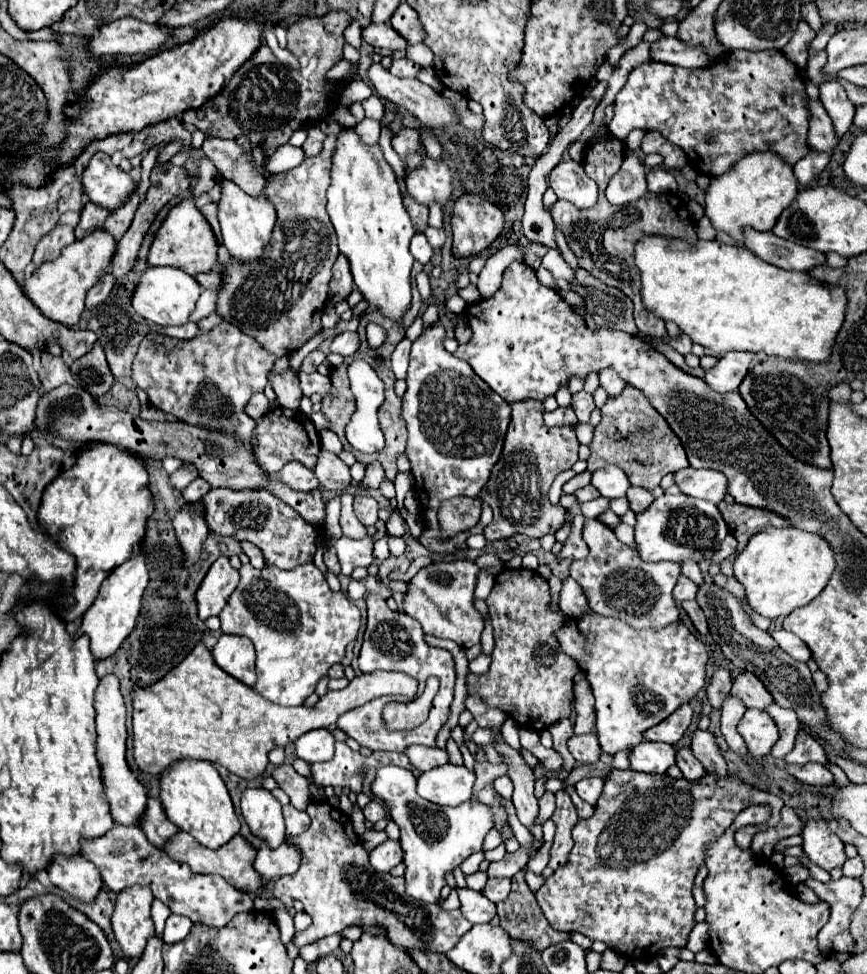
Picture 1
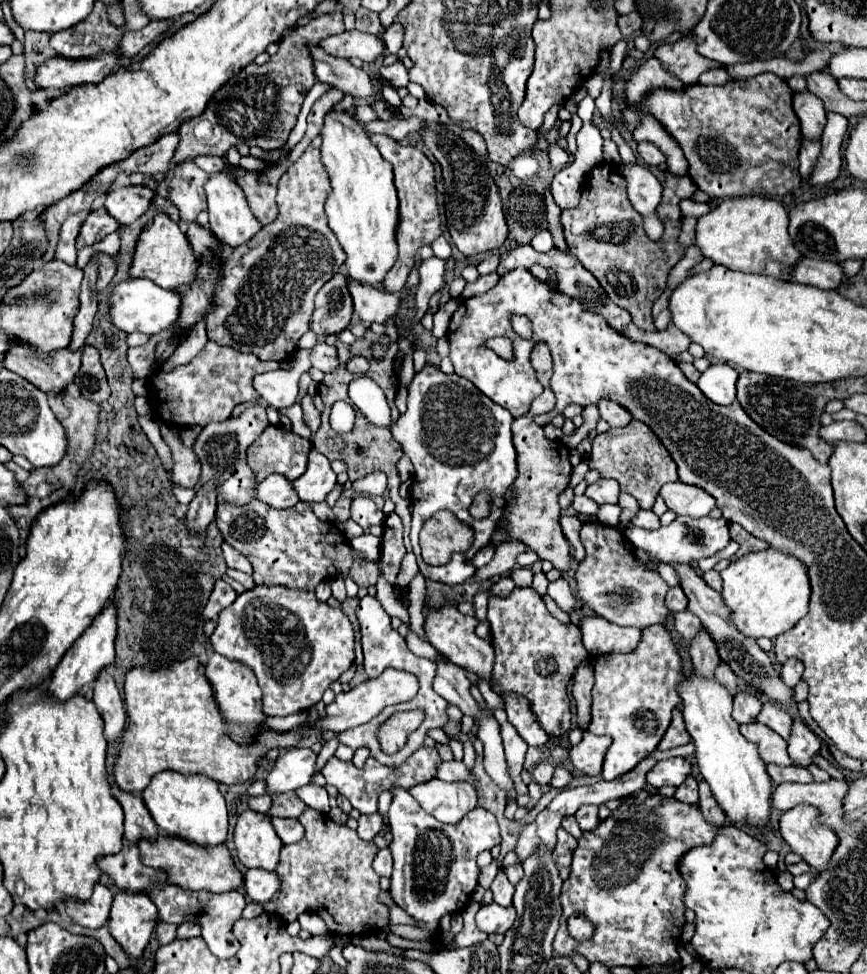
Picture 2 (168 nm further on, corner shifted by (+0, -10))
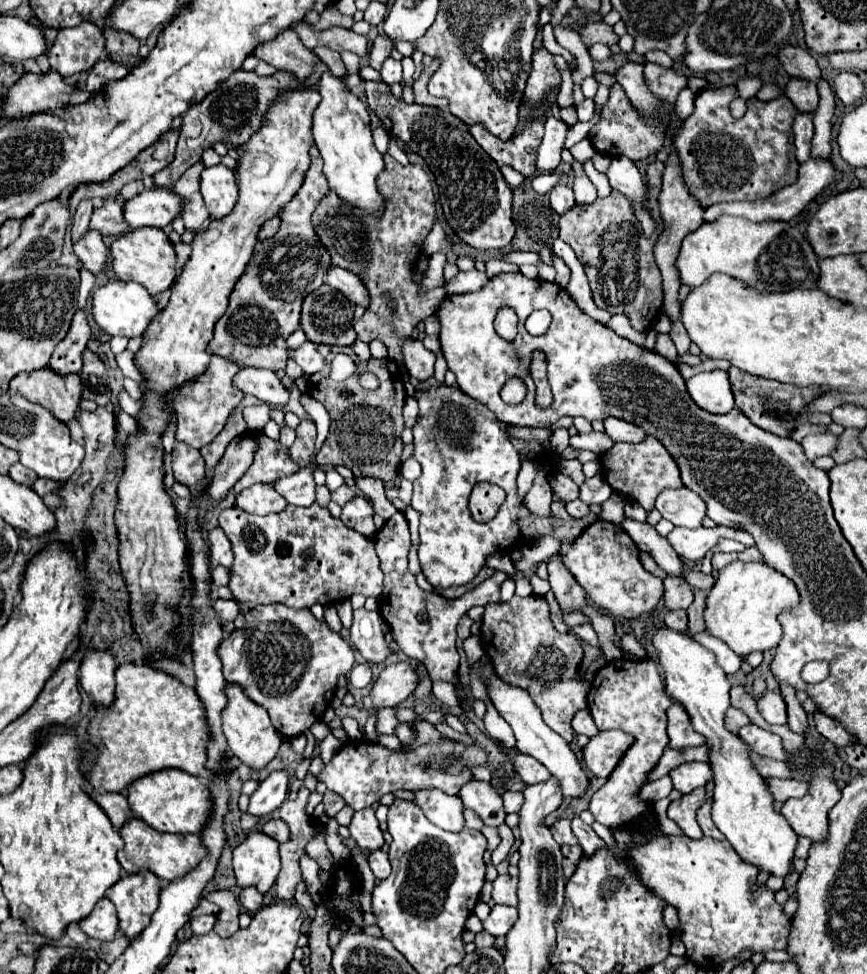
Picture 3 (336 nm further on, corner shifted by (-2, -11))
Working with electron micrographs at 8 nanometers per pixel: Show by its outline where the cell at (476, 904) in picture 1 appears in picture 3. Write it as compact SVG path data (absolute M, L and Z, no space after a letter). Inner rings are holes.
M493 906L487 920L483 922L483 930L491 936L505 936L517 920L517 910L509 906Z

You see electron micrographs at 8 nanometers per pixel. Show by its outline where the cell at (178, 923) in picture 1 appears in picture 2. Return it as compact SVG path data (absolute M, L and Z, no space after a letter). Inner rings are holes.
M185 921L177 929L179 939L189 939L189 937L199 937L201 935L201 925L195 921Z

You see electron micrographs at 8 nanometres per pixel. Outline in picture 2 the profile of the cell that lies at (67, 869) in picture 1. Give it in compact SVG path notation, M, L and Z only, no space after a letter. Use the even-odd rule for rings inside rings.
M97 885L93 897L87 903L79 901L65 901L67 915L81 927L87 929L101 929L109 919L113 893L105 885Z

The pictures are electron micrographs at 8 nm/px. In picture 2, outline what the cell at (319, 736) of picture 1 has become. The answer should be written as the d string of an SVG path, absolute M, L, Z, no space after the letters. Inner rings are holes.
M295 747L289 749L285 755L279 755L265 779L267 783L265 793L273 797L307 785L315 773L315 759L317 755L307 747L303 749Z

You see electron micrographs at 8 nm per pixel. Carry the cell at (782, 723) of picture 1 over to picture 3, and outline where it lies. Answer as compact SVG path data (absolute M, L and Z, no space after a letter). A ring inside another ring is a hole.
M765 692L761 698L757 698L757 710L769 724L787 724L785 700L775 692Z

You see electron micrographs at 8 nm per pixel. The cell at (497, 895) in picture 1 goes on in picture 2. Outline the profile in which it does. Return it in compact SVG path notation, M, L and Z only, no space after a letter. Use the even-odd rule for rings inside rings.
M499 871L497 873L497 877L495 877L495 881L491 883L491 893L493 893L493 901L495 903L499 903L501 907L509 907L513 901L513 891L515 891L515 887L509 883L509 879L507 879L507 875L503 873L503 871Z

